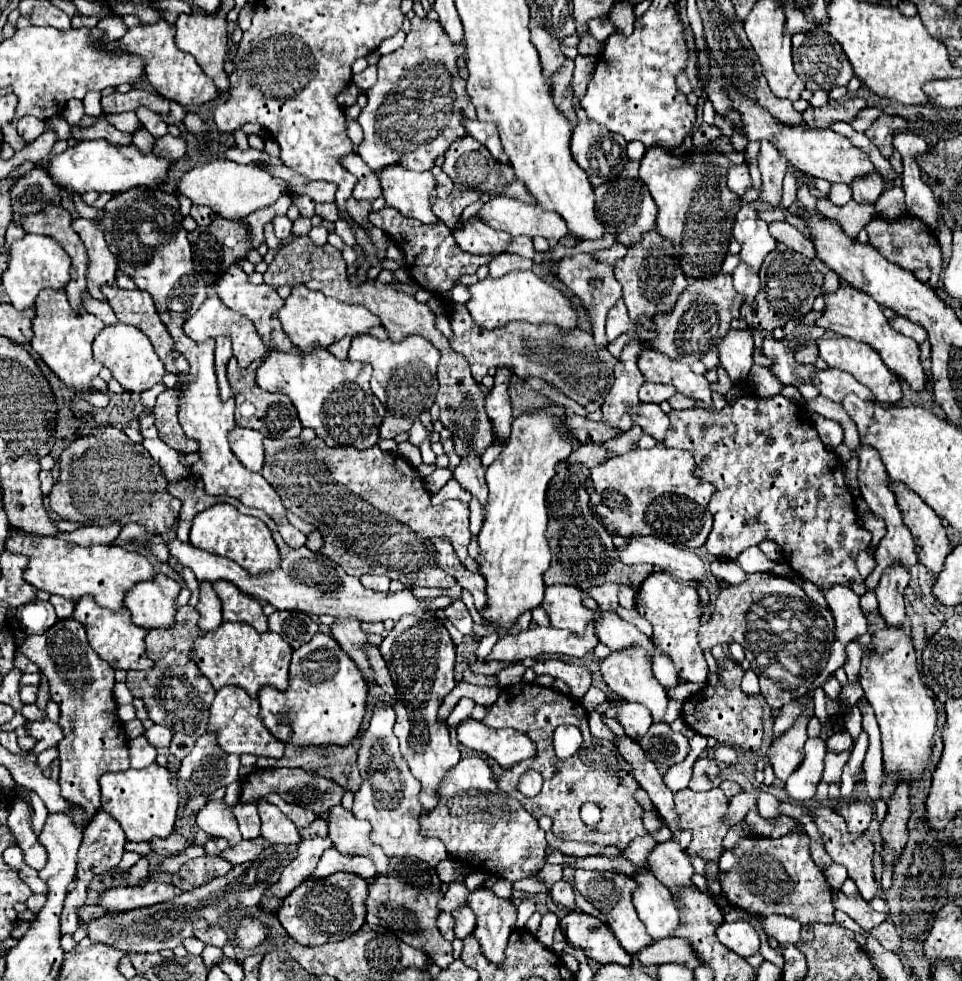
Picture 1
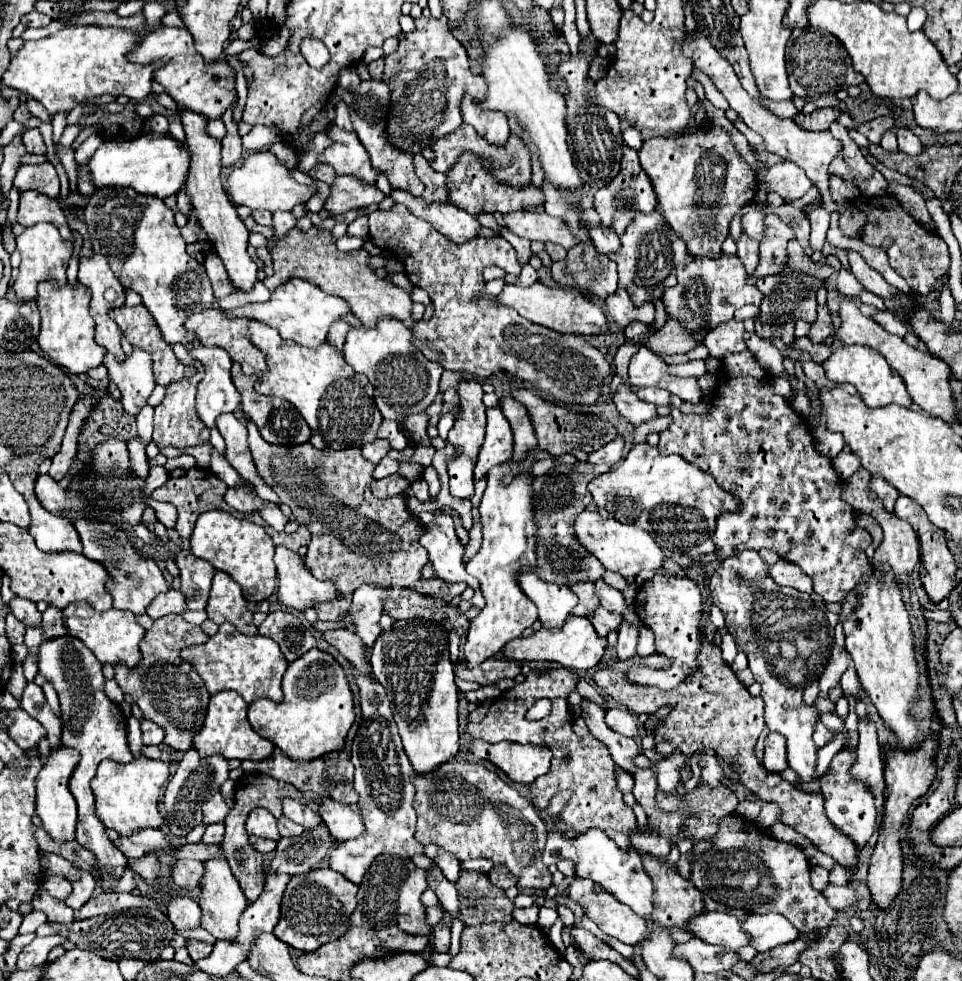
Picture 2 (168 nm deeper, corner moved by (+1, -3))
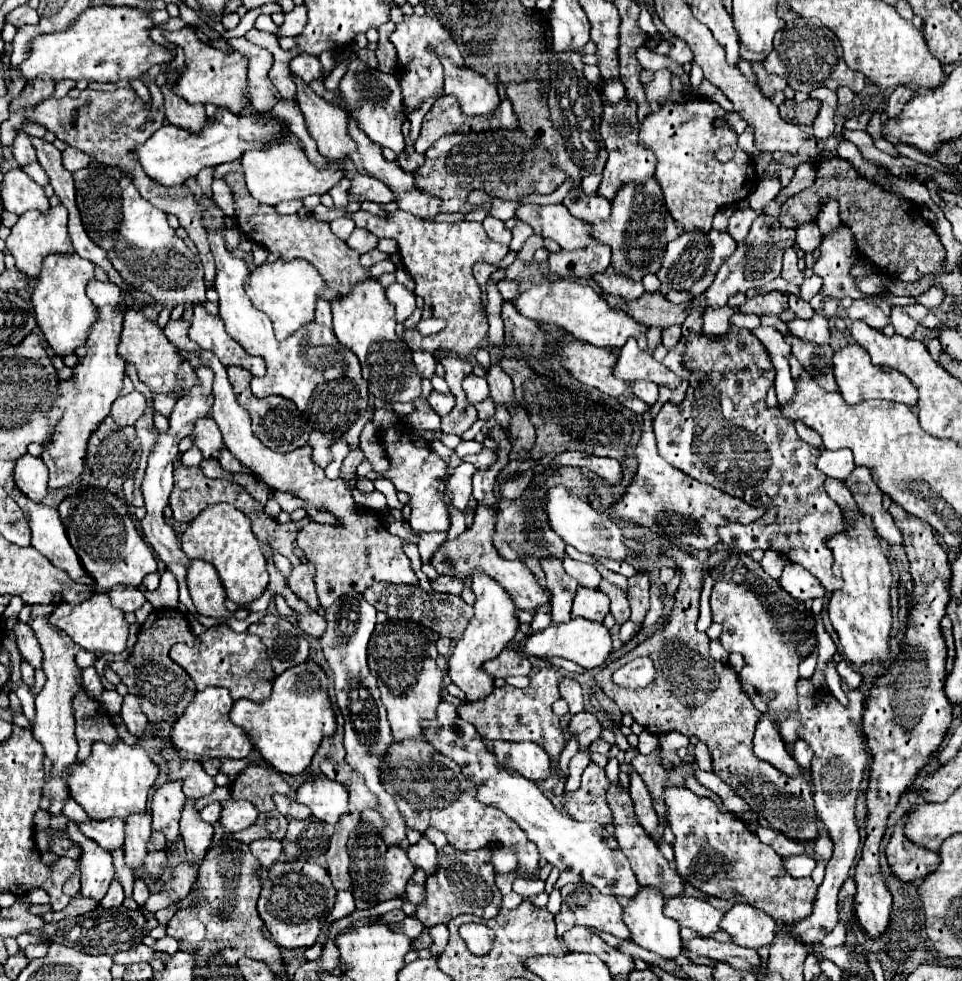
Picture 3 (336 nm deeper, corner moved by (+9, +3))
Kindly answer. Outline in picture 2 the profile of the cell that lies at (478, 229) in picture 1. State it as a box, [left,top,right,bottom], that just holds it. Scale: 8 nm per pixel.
[391,191,481,245]

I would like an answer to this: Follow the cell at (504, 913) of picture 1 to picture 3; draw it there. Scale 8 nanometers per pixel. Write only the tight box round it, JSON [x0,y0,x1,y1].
[411,847,501,927]

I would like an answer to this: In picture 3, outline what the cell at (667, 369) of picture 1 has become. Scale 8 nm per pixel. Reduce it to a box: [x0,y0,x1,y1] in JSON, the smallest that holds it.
[613,339,681,389]

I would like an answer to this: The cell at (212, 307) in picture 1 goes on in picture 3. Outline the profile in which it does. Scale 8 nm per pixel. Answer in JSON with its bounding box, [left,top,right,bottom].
[189,305,265,377]

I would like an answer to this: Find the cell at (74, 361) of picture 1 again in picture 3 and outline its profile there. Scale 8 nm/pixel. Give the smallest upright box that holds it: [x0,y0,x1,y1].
[33,253,97,355]

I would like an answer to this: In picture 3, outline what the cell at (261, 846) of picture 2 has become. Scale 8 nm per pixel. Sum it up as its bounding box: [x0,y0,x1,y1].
[249,839,283,867]

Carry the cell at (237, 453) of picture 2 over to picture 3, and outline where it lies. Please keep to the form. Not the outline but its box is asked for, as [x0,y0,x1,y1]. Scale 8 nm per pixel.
[193,419,223,459]

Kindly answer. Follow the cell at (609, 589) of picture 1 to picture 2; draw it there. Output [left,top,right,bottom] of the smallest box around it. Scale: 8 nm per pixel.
[571,583,601,615]

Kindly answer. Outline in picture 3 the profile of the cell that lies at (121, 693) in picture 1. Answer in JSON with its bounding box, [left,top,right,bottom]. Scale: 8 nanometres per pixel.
[83,667,103,699]

